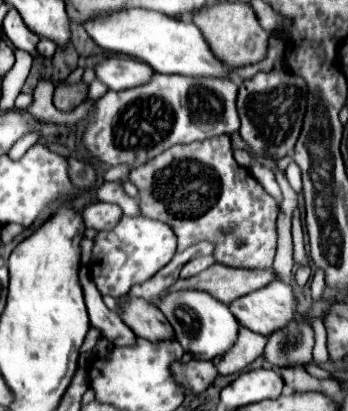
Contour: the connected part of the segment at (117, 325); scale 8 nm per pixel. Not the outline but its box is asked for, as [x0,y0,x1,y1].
[80,266,134,346]

